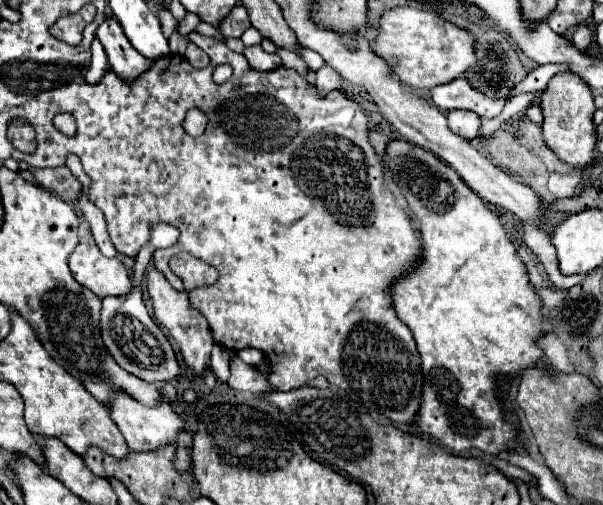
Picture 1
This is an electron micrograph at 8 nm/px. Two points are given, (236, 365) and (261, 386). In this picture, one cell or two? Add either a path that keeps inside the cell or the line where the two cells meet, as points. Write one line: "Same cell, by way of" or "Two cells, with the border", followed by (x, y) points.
Same cell, by way of (248, 385)

